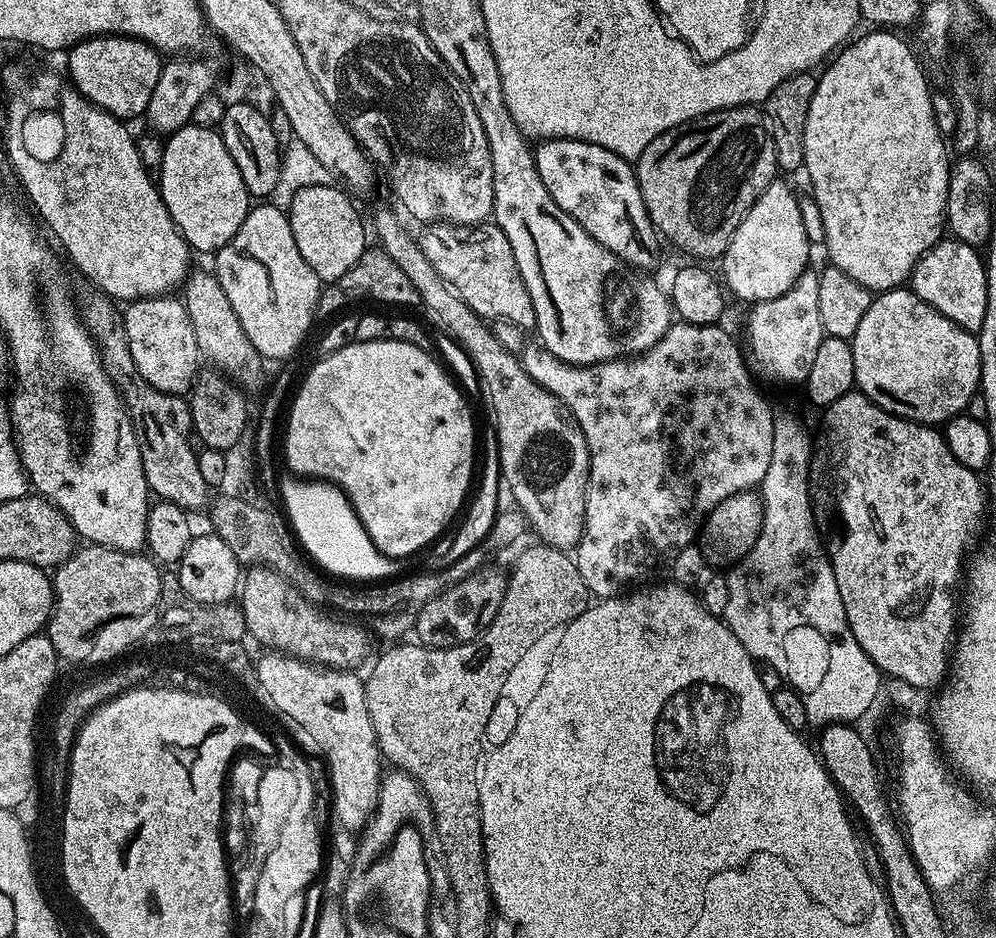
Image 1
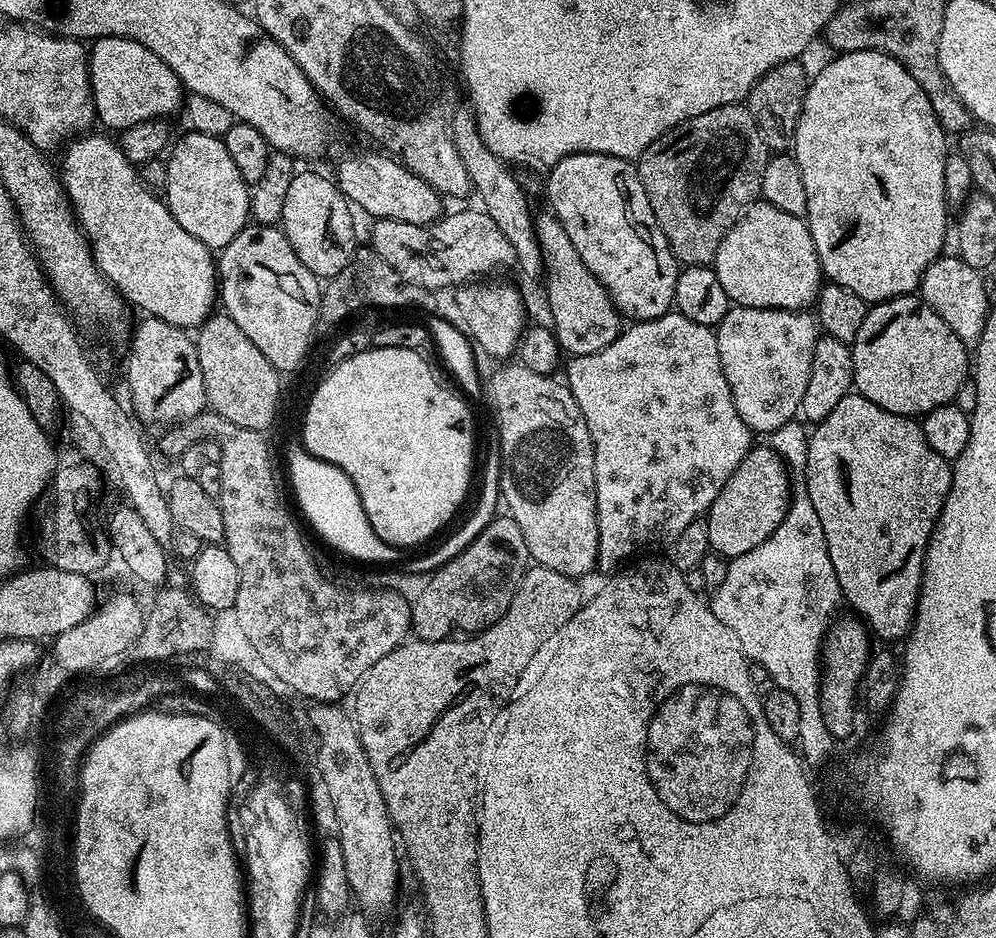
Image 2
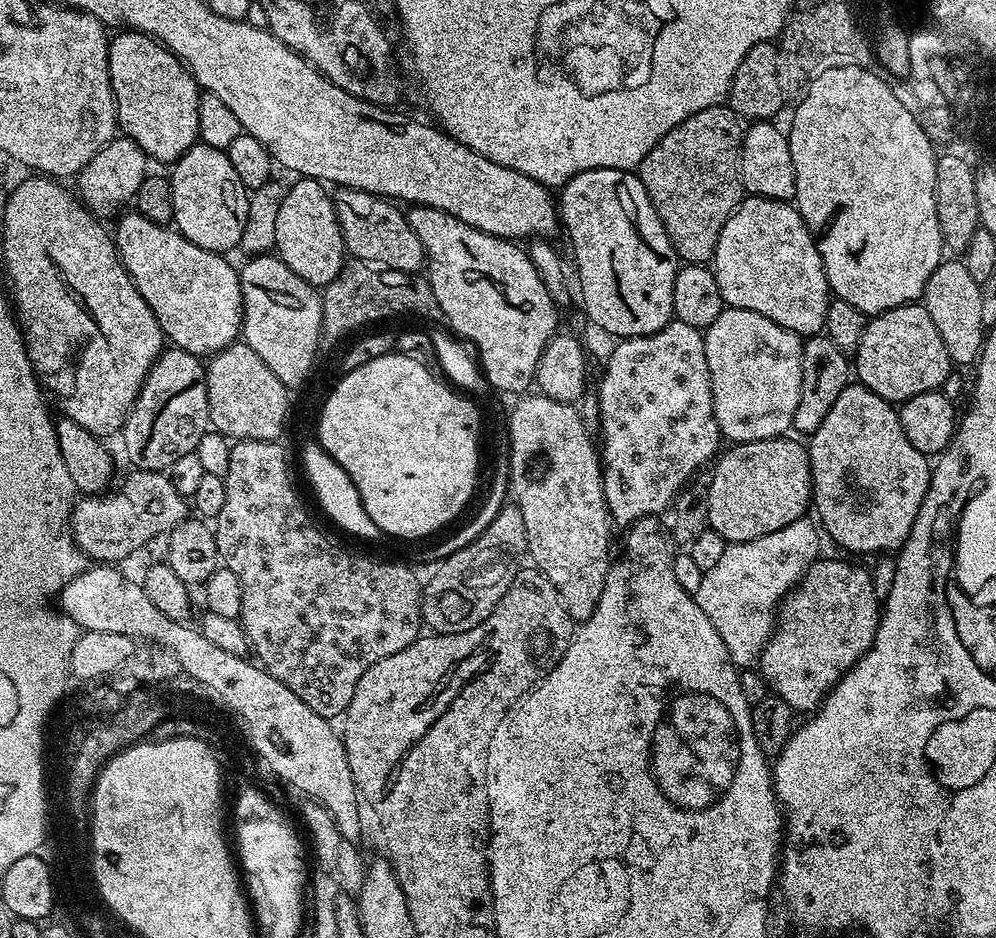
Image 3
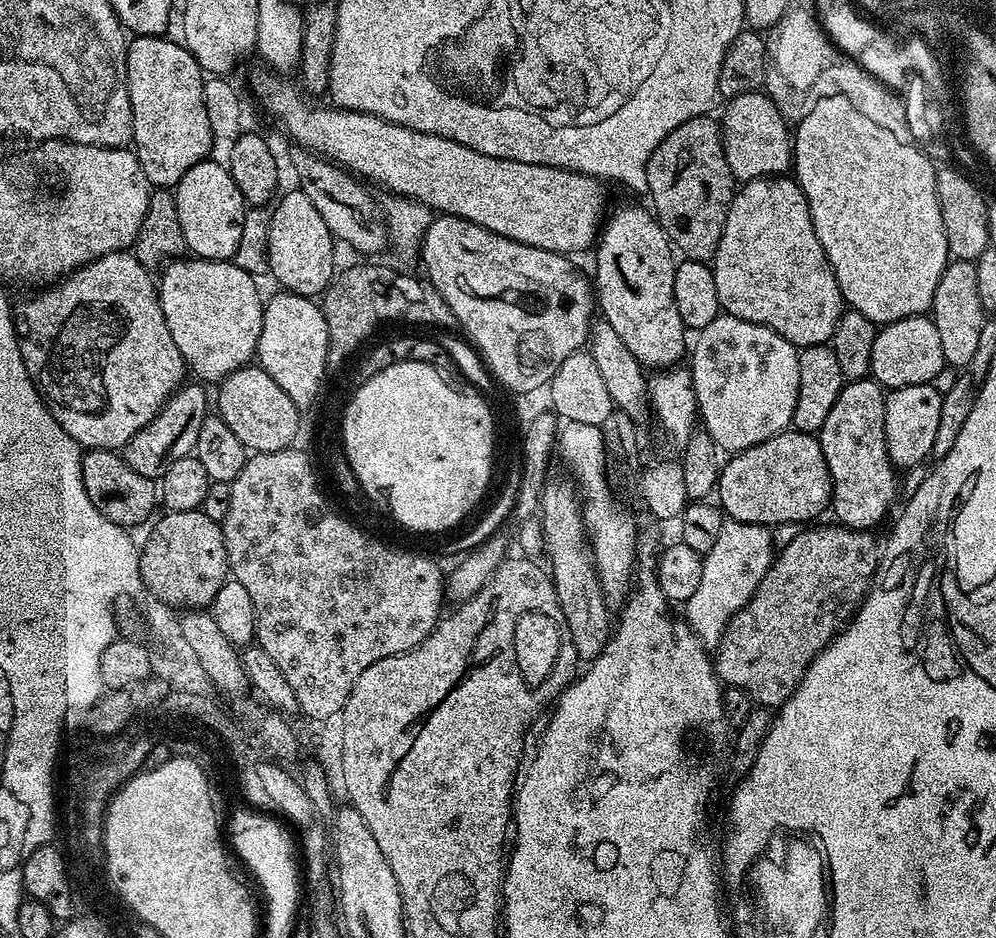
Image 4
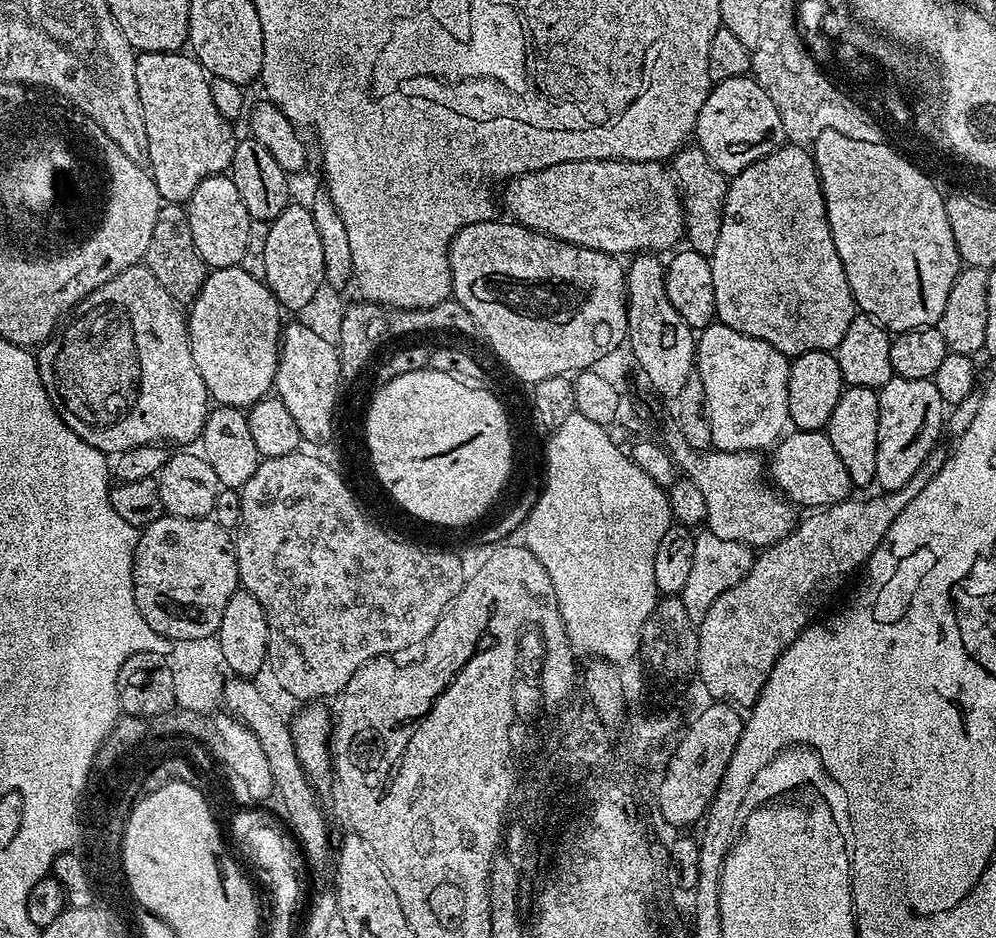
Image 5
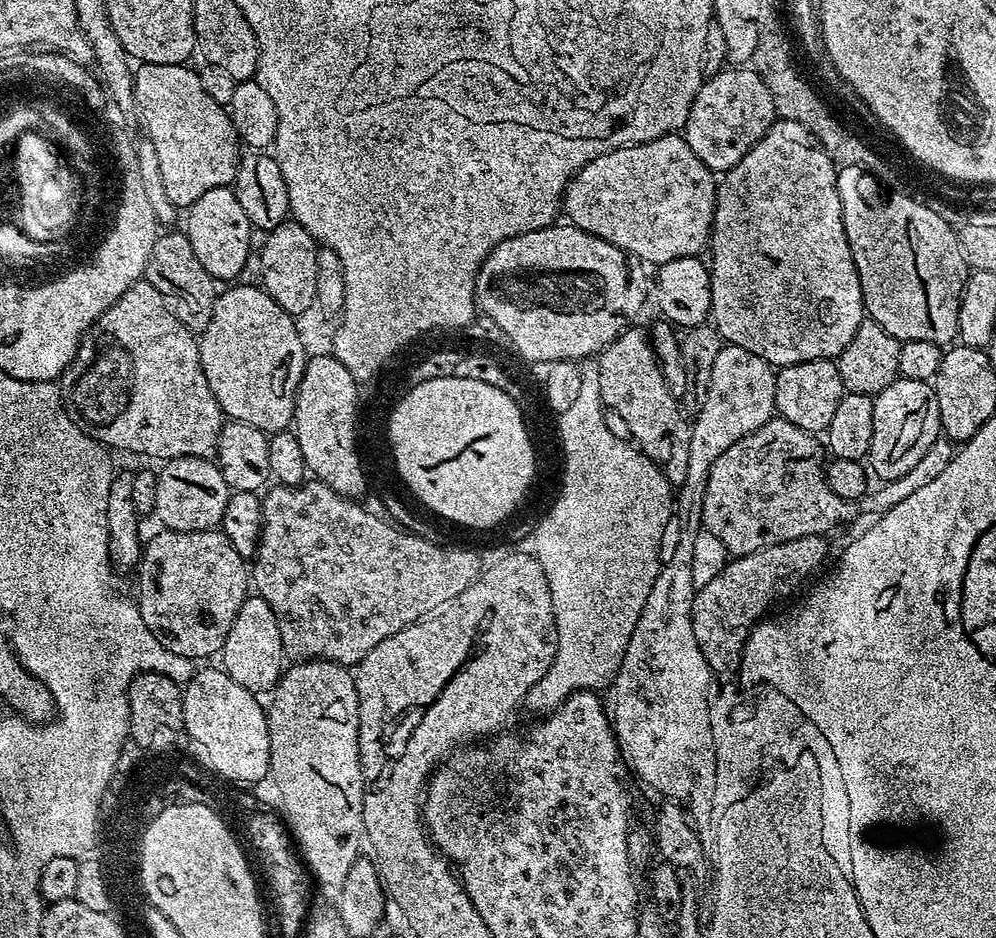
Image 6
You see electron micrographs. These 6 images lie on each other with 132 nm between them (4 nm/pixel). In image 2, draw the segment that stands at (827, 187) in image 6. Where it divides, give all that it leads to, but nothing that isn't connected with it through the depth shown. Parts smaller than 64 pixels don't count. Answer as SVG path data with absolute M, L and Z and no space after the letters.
M763 202L749 206L726 234L726 238L722 238L722 246L718 246L714 261L714 271L729 301L742 308L781 308L787 312L808 310L815 305L822 287L820 259L807 223L794 214L786 214L786 210L778 210L778 206Z

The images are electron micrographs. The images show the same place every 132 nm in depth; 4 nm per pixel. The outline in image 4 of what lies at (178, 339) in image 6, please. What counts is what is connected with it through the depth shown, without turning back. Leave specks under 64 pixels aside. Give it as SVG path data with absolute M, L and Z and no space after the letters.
M131 251L111 252L105 256L99 256L96 260L91 260L89 264L83 264L81 268L68 273L59 281L58 286L49 287L47 290L40 290L33 300L24 300L14 308L14 323L16 325L16 341L22 354L22 362L30 374L30 378L36 383L36 389L44 397L44 403L54 414L54 418L74 438L80 443L81 449L91 450L93 448L107 448L109 450L123 449L125 444L138 434L138 430L153 420L162 410L162 406L170 399L173 392L181 387L186 376L186 365L178 346L174 346L174 338L170 338L170 326L166 326L166 318L162 314L160 305L160 294L157 281L152 280L153 273L147 268L143 268L138 262L138 258Z

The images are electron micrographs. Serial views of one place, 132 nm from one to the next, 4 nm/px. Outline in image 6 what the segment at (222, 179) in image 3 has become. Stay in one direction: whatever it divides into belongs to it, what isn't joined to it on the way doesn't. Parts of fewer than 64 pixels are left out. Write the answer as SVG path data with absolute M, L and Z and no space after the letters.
M231 187L206 190L206 194L202 194L202 198L198 198L187 209L186 216L186 235L190 246L194 246L194 254L198 254L198 262L206 266L208 273L217 282L235 281L242 266L246 266L246 258L254 251L254 229L246 218L246 210L242 210L242 202L238 202L235 191Z

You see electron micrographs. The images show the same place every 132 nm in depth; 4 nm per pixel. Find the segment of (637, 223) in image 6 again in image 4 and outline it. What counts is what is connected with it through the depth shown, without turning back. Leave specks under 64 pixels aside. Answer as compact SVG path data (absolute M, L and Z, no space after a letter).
M263 71L253 78L252 88L256 91L257 98L264 103L265 110L296 139L295 143L299 147L307 148L317 156L327 157L349 173L365 181L373 180L374 183L389 188L389 193L420 200L437 213L461 216L463 220L488 228L494 234L502 234L506 238L538 246L542 250L573 254L572 252L580 252L583 248L591 249L597 243L598 233L606 219L605 185L597 177L587 176L585 172L573 172L571 168L494 158L487 151L470 150L470 146L462 146L462 142L454 142L438 134L419 132L401 124L391 124L374 114L313 102L302 95L296 84L287 84L284 81L287 79L271 71Z

